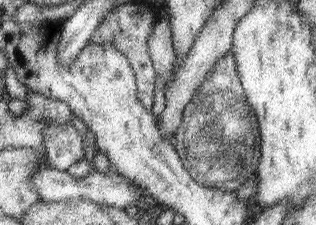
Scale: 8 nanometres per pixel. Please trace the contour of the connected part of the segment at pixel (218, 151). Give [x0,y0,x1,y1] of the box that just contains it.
[174,51,262,192]

